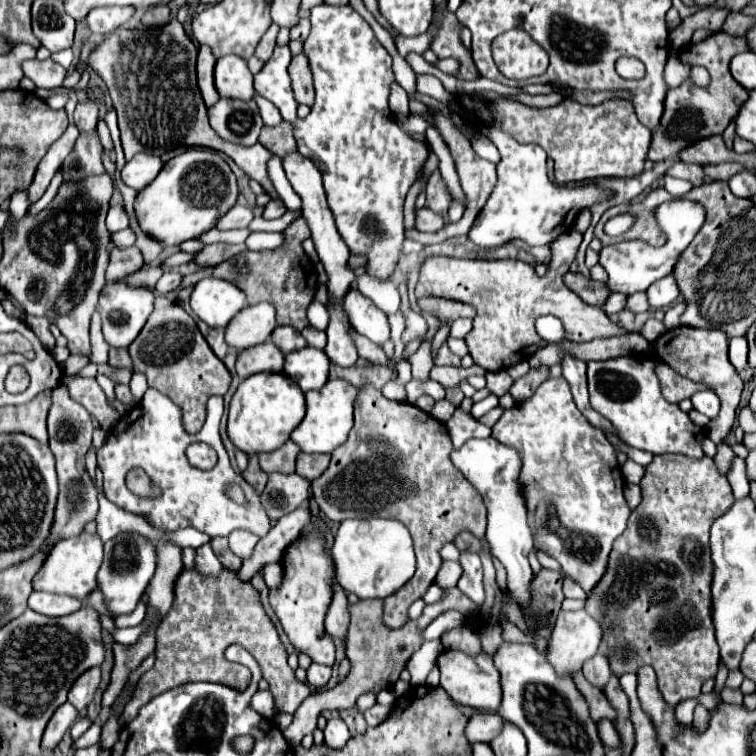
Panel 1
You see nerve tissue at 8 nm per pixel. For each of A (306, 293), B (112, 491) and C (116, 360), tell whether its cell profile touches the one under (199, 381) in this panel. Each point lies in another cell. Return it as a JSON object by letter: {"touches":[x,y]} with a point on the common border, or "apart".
{"A":"apart","B":{"touches":[180,409]},"C":{"touches":[129,357]}}

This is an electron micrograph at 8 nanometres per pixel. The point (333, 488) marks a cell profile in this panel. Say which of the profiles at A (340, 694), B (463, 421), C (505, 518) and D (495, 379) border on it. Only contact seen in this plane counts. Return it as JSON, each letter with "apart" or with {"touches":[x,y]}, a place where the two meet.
{"A":{"touches":[386,624]},"B":{"touches":[449,435]},"C":{"touches":[466,478]},"D":"apart"}

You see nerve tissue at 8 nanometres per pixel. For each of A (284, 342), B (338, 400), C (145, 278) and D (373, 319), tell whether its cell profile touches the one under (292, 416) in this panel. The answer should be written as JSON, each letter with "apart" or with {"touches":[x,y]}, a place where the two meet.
{"A":"apart","B":{"touches":[304,415]},"C":"apart","D":"apart"}

